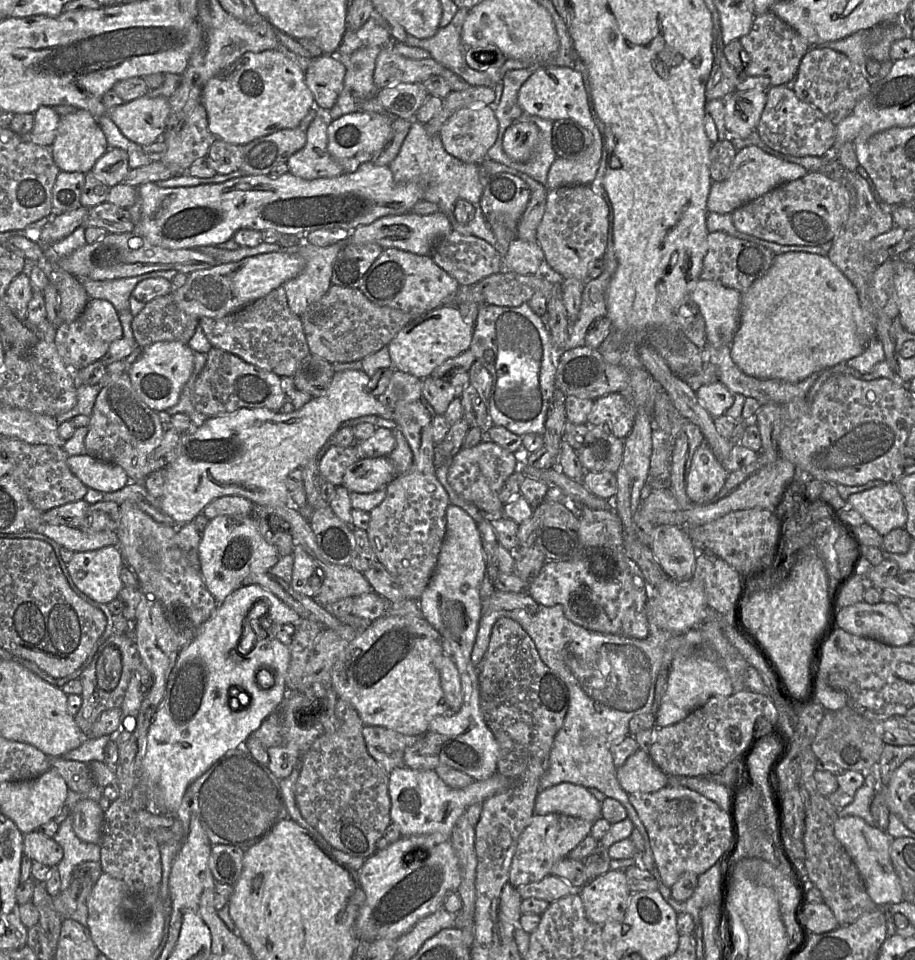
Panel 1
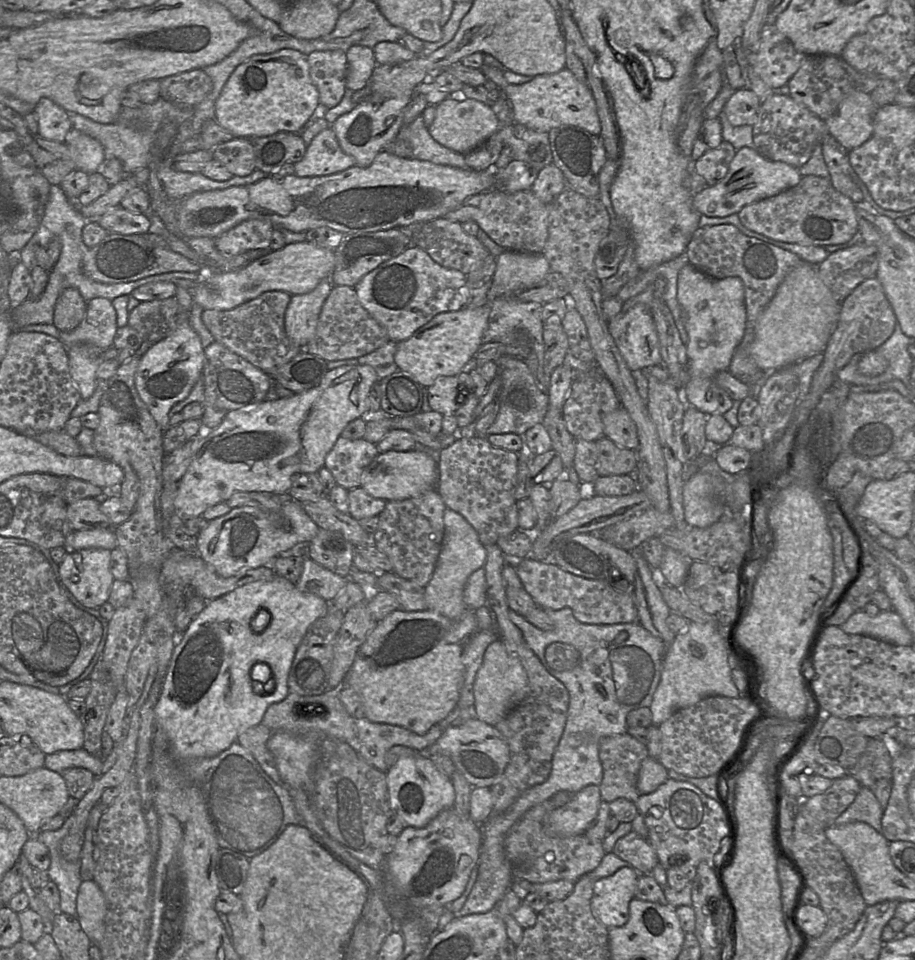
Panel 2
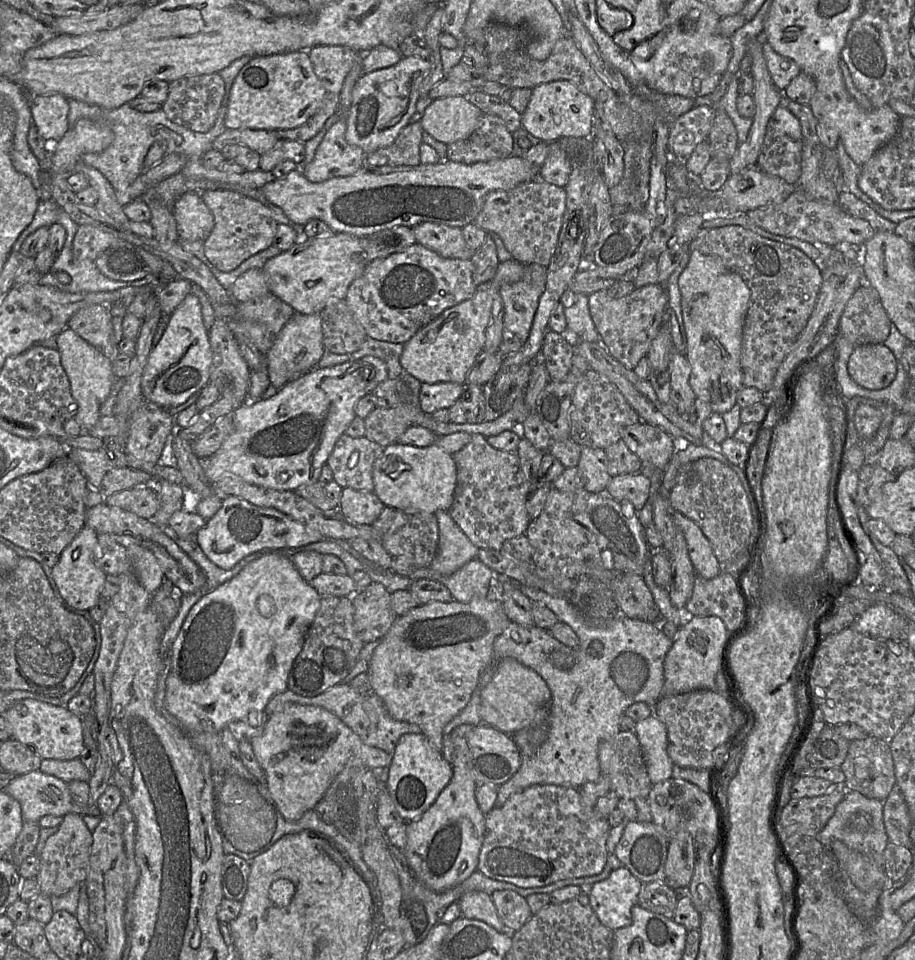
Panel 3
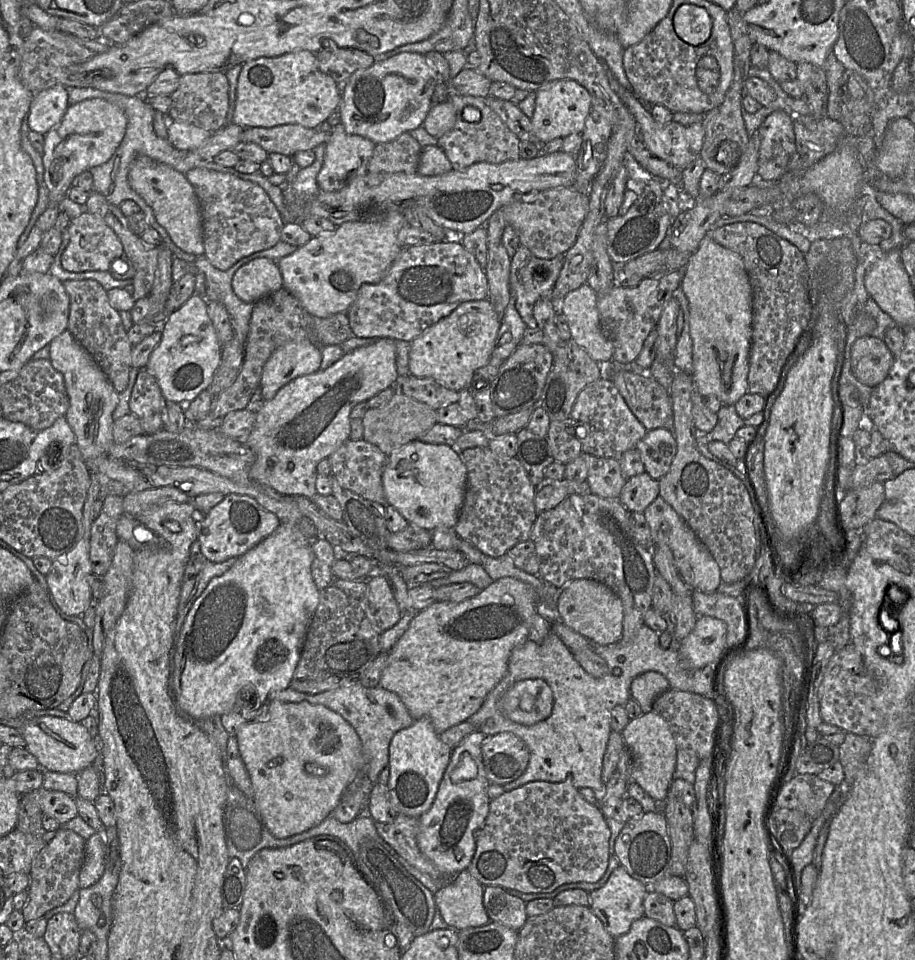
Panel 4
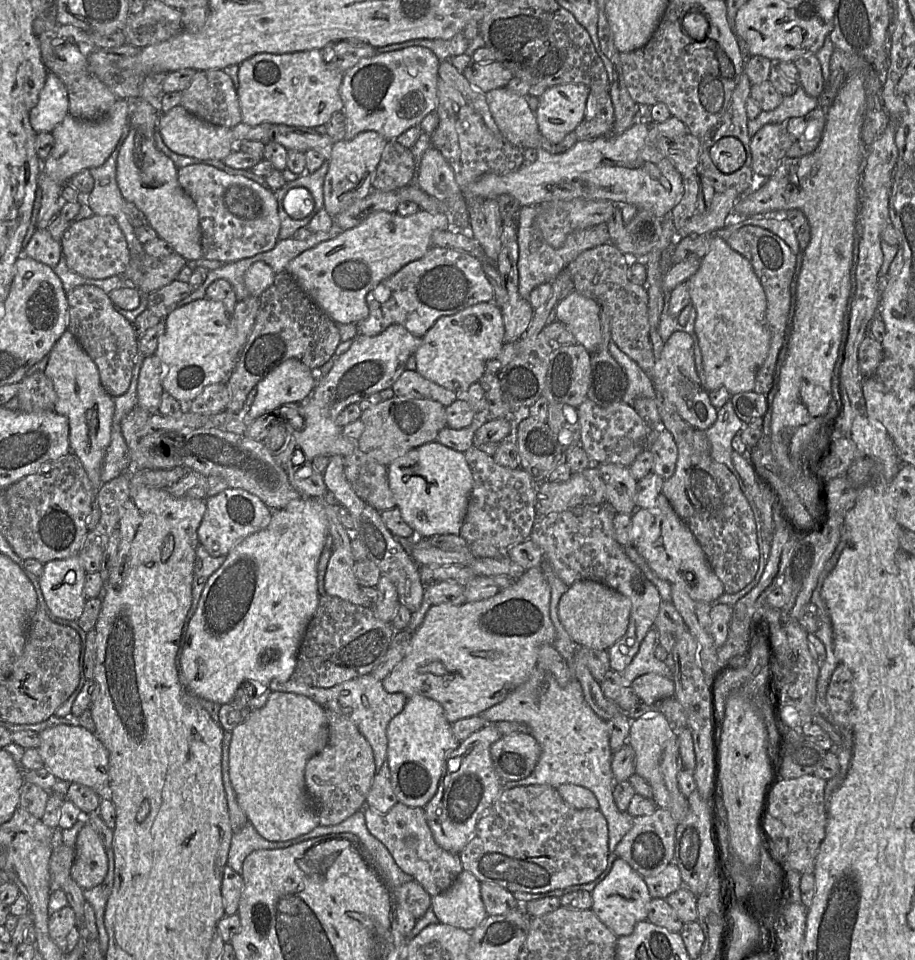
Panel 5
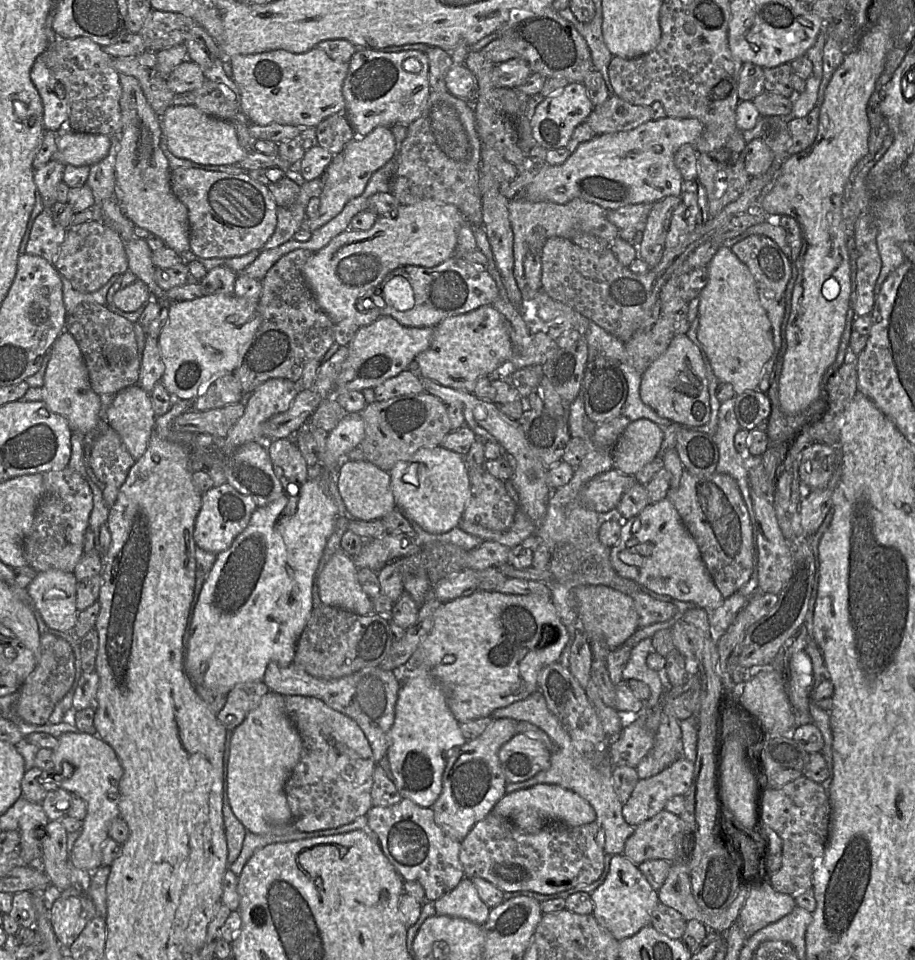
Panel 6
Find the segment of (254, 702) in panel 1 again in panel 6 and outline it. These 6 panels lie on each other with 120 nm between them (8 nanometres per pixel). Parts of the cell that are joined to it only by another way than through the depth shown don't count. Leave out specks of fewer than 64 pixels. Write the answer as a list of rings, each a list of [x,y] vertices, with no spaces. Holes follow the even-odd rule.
[[[309,478],[307,481],[305,481],[304,483],[302,483],[300,485],[299,492],[297,495],[292,496],[287,493],[284,493],[280,498],[273,501],[272,503],[270,503],[264,507],[258,507],[253,512],[247,527],[234,539],[231,546],[228,549],[226,549],[216,555],[215,563],[214,563],[213,567],[211,568],[211,570],[203,584],[201,592],[199,594],[199,598],[196,603],[196,607],[195,607],[195,610],[193,613],[192,622],[189,627],[189,634],[188,634],[187,641],[186,641],[186,652],[184,653],[184,668],[185,668],[187,675],[190,677],[190,679],[194,685],[201,685],[201,686],[204,686],[209,689],[217,690],[219,692],[229,693],[230,690],[233,689],[233,687],[236,686],[237,684],[244,683],[244,682],[252,682],[252,681],[263,681],[263,677],[264,677],[267,665],[271,661],[277,662],[281,666],[287,666],[287,665],[293,663],[298,640],[301,636],[302,631],[304,630],[304,628],[306,626],[306,623],[309,619],[309,616],[312,611],[312,586],[313,586],[313,582],[314,582],[314,574],[317,570],[320,559],[323,555],[327,541],[334,530],[334,527],[336,525],[338,517],[339,517],[339,510],[338,510],[338,507],[337,507],[336,503],[334,502],[333,498],[325,491],[323,486],[320,484],[320,482],[317,479]]]

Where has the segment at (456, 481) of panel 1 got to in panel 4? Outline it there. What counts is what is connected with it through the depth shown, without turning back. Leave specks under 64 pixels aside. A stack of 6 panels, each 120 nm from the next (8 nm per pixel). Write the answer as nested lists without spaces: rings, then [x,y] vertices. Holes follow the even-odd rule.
[[[489,446],[467,448],[460,453],[467,468],[464,503],[454,530],[483,554],[500,557],[516,544],[530,538],[538,517],[535,509],[535,489],[517,457],[502,457]]]

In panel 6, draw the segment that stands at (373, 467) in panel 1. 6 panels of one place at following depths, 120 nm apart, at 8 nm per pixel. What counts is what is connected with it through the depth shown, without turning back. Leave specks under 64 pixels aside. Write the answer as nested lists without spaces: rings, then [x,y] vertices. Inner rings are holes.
[[[441,445],[424,447],[398,462],[388,473],[396,505],[411,522],[432,534],[443,534],[458,527],[471,486],[464,456]]]

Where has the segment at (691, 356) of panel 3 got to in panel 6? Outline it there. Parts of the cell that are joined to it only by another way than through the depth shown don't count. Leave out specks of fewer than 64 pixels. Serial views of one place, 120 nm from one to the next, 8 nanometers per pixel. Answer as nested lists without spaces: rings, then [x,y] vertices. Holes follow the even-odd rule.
[[[721,245],[707,265],[708,282],[699,294],[697,337],[703,345],[715,376],[730,383],[736,395],[756,390],[766,363],[774,353],[771,323],[762,307],[753,275],[731,248]]]

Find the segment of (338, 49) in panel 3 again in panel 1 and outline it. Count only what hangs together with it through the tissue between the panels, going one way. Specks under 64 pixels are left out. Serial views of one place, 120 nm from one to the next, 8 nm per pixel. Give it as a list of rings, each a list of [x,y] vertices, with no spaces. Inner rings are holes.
[[[322,55],[314,58],[305,71],[306,85],[316,106],[331,110],[343,90],[345,63],[338,56]]]

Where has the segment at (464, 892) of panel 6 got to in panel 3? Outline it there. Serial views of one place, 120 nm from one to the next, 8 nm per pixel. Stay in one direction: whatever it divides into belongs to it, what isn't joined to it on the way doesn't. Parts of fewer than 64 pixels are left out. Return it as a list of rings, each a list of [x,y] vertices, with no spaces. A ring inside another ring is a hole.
[[[469,891],[458,900],[461,916],[479,920],[492,926],[499,932],[511,932],[501,921],[490,894],[483,891]]]

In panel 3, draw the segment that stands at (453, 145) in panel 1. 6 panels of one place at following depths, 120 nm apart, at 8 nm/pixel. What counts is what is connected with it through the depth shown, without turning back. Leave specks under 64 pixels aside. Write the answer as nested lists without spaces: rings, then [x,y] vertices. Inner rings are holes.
[[[467,96],[446,97],[433,101],[420,123],[425,132],[447,145],[468,138],[483,114]]]

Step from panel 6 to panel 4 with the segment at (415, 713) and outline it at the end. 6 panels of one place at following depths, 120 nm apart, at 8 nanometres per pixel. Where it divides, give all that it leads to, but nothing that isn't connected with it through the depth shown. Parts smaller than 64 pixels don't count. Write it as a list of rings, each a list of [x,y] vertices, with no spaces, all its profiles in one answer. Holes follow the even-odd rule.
[[[426,717],[414,720],[410,727],[394,734],[389,745],[387,787],[398,814],[420,817],[431,807],[452,751],[442,742],[431,720]]]

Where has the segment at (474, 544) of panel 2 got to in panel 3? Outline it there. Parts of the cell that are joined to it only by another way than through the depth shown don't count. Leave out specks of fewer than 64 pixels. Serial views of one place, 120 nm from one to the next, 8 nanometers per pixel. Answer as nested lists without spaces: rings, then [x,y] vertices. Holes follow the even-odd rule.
[[[439,510],[435,514],[438,521],[439,541],[430,568],[435,574],[447,577],[470,560],[477,559],[479,548],[463,533],[449,511]]]

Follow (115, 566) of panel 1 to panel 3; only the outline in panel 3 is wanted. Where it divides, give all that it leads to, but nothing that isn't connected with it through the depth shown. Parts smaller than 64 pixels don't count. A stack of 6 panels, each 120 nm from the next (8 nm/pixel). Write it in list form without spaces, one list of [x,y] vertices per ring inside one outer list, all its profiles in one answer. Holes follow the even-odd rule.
[[[84,525],[73,541],[61,552],[59,561],[52,568],[52,576],[64,601],[79,610],[89,611],[100,599],[106,573],[99,566],[100,549],[97,532]]]

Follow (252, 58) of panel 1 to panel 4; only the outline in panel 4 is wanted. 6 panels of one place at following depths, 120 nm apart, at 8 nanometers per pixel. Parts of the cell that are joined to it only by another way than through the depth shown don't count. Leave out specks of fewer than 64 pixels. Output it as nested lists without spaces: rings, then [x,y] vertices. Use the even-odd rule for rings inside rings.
[[[301,50],[278,57],[260,57],[242,65],[236,89],[233,123],[243,128],[298,124],[315,129],[326,121],[334,110],[339,109],[340,103],[341,86],[319,70],[315,53]]]

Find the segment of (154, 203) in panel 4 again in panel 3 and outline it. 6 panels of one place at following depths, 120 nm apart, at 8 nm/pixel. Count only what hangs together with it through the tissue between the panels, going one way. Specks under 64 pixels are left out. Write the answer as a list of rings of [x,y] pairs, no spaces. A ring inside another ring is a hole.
[[[187,192],[181,195],[171,210],[179,240],[206,240],[213,229],[214,219],[199,194]]]

